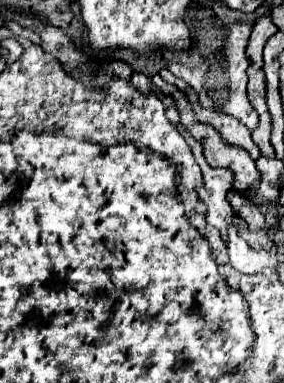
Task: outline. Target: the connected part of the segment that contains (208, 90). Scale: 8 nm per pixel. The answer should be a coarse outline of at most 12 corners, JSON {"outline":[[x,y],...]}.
{"outline":[[195,21],[195,69],[175,61],[205,109],[257,129],[247,99],[245,55],[251,27]]}

